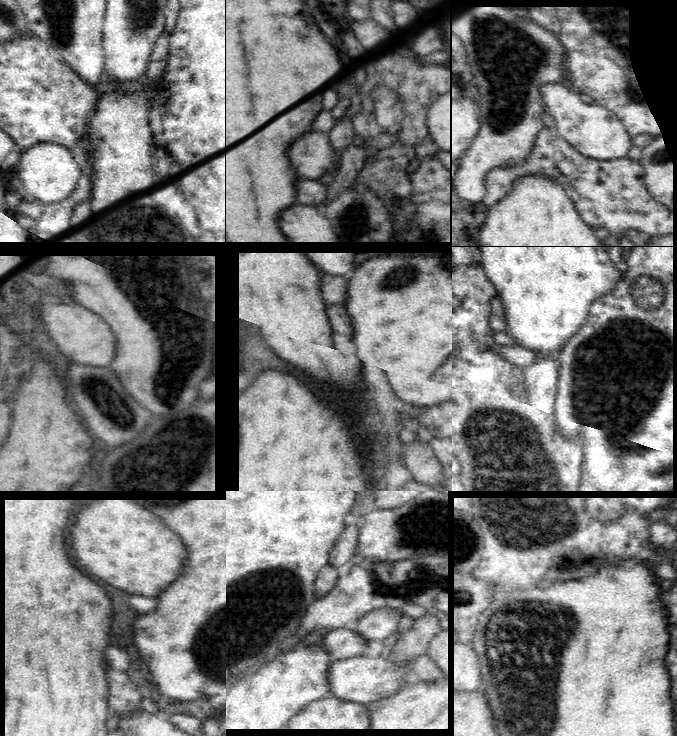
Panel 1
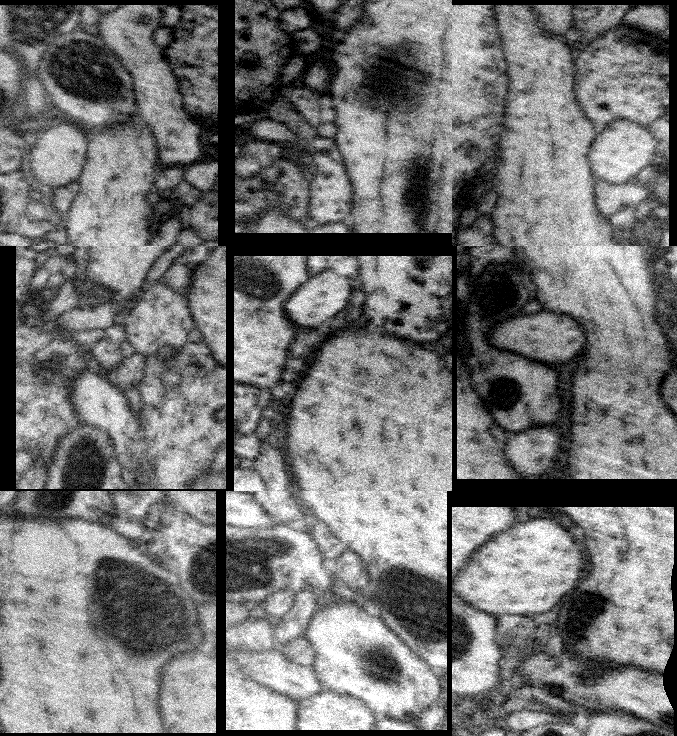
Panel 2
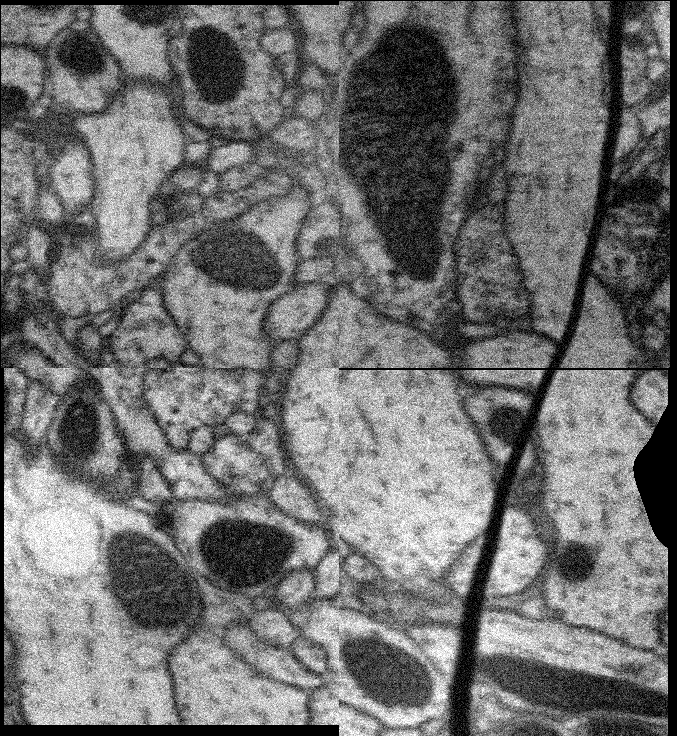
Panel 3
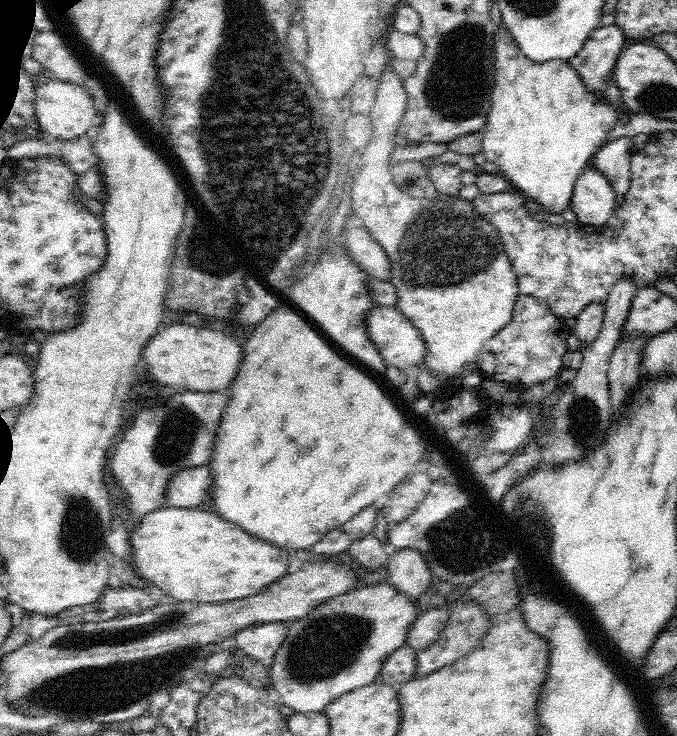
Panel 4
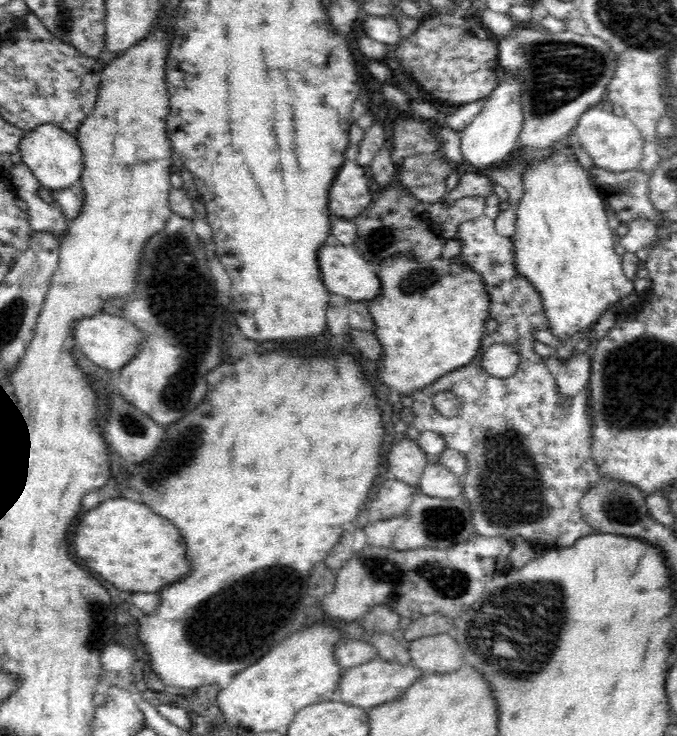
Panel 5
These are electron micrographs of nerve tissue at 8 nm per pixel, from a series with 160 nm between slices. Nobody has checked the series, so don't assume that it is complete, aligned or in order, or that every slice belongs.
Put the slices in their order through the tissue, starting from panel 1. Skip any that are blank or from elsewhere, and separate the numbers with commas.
1, 5, 2, 3, 4

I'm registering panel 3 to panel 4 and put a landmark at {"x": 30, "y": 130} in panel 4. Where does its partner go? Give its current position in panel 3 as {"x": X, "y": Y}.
{"x": 641, "y": 142}

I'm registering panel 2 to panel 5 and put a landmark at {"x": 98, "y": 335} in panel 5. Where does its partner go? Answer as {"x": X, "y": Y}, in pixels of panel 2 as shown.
{"x": 584, "y": 323}

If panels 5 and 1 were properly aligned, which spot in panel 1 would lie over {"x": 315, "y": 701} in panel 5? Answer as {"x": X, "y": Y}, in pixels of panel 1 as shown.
{"x": 323, "y": 696}

